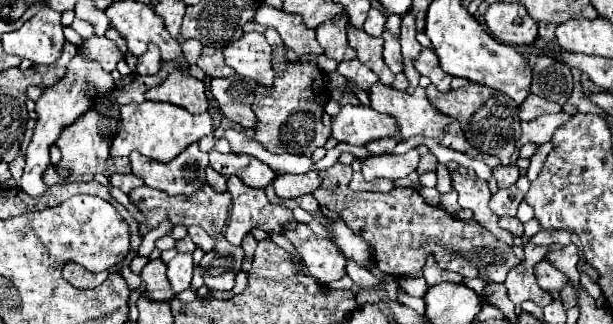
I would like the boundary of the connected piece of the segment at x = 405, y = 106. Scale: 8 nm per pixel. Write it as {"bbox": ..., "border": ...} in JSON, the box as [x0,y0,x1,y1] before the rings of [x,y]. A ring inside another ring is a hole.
{"bbox":[370,83,452,143],"border":[[[376,83],[370,89],[370,101],[372,101],[372,109],[380,111],[380,113],[388,113],[390,117],[394,117],[398,121],[400,127],[400,135],[402,141],[408,141],[408,137],[432,137],[436,143],[440,143],[440,137],[444,133],[444,127],[452,123],[452,117],[442,115],[440,111],[436,111],[430,101],[426,99],[426,93],[422,87],[418,87],[414,91],[414,95],[408,95],[406,91],[398,91],[394,87],[388,87],[384,83]]]}

